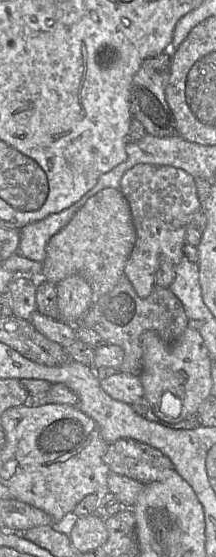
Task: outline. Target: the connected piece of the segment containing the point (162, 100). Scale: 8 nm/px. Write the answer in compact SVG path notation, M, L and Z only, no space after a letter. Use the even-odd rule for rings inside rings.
M172 51L147 58L132 78L129 92L130 114L139 121L147 134L167 138L177 135L176 122L166 101L165 89L170 76Z

